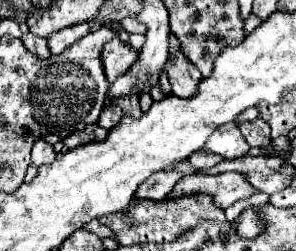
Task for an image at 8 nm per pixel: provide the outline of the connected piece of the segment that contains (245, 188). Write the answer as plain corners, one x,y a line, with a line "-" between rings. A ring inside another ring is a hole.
194,173
194,175
182,177
176,183
176,187
170,193
170,197
196,195
196,193
210,195
212,197
212,203
216,207
226,209
232,203
258,193
258,189
254,189
240,173
220,173
220,175

